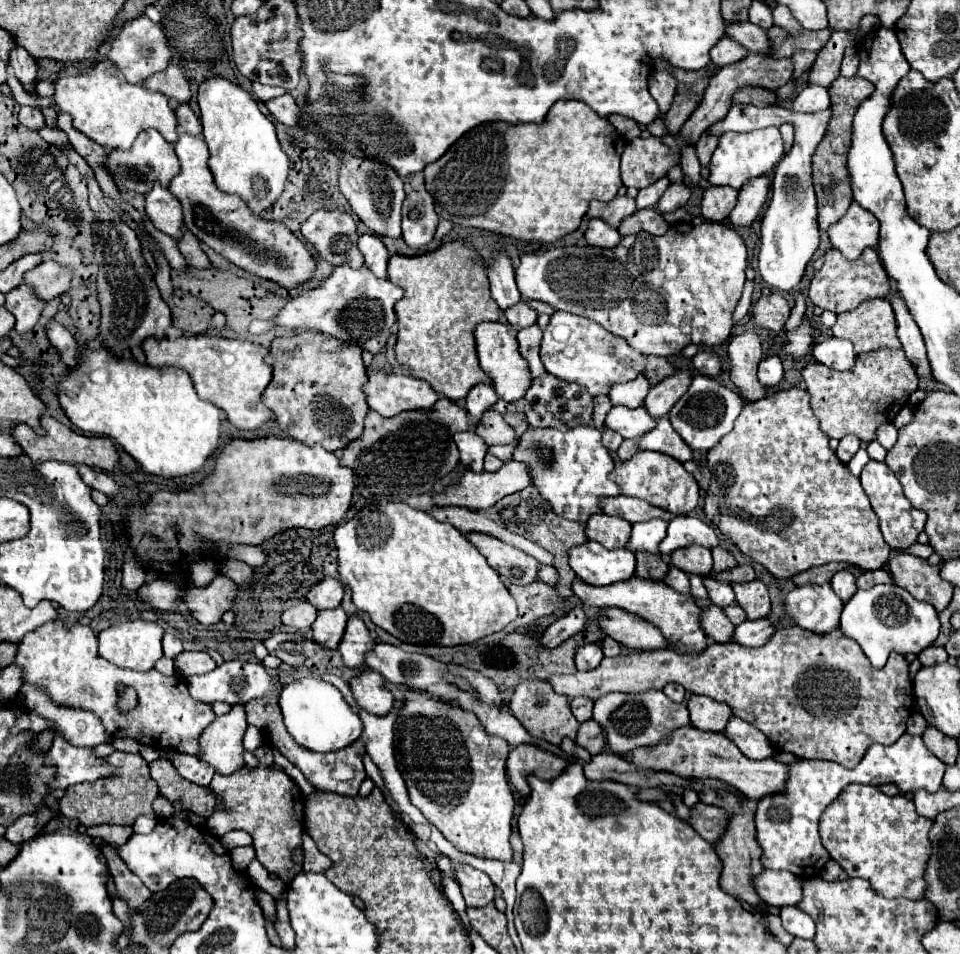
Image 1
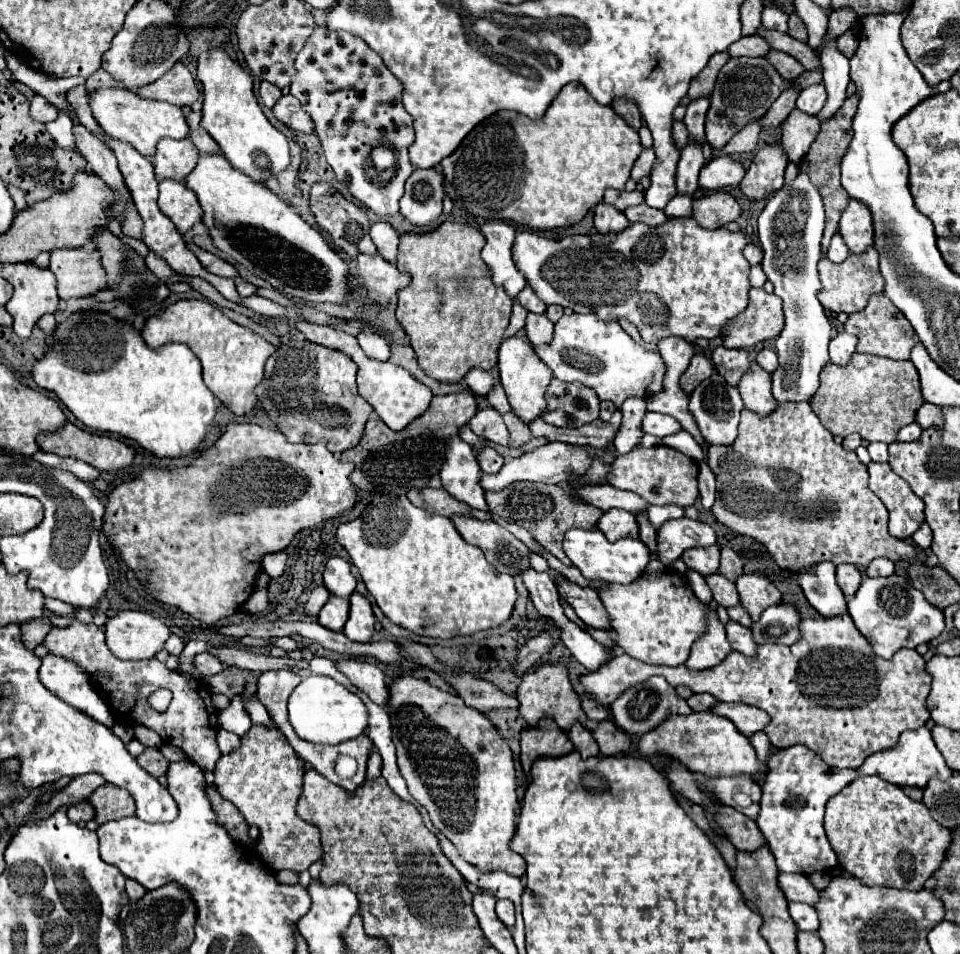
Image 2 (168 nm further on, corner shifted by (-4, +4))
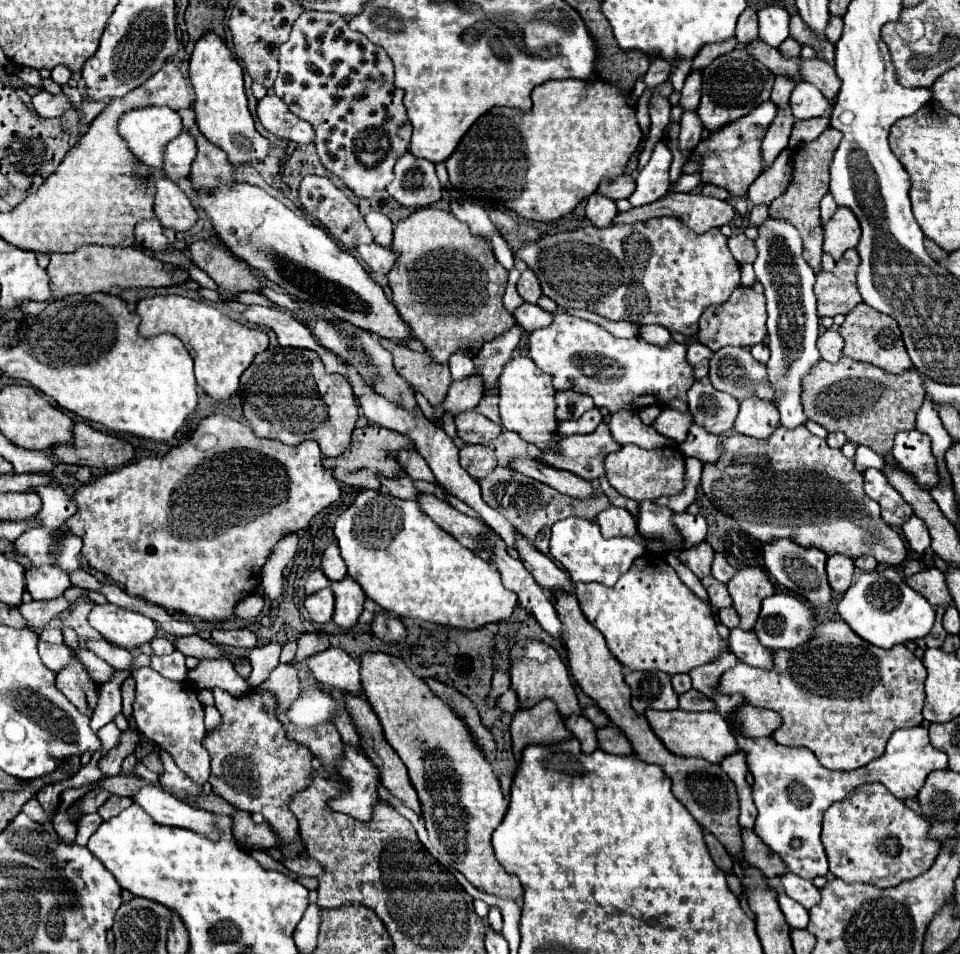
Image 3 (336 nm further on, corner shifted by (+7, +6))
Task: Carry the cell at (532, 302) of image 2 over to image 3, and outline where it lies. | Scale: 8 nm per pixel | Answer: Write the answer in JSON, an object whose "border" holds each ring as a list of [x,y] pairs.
{"border":[[[529,268],[521,274],[521,278],[519,278],[519,282],[517,282],[517,292],[519,292],[519,296],[521,296],[525,302],[537,304],[537,300],[539,300],[539,296],[541,296],[541,286],[539,286],[537,276],[535,276]]]}

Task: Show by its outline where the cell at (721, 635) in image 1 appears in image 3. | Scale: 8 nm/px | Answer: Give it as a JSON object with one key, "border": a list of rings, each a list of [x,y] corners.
{"border":[[[735,628],[729,634],[729,650],[745,664],[755,666],[755,668],[771,668],[773,666],[773,658],[771,658],[771,650],[761,646],[757,636],[749,630],[741,630]]]}

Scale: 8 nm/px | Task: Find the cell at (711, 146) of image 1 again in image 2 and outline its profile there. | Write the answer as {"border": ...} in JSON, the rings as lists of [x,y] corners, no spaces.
{"border":[[[730,58],[724,68],[720,70],[716,78],[714,92],[710,96],[710,108],[706,114],[706,142],[714,148],[720,150],[726,146],[726,142],[740,130],[752,122],[758,120],[766,114],[766,110],[772,106],[772,102],[790,86],[796,86],[800,90],[812,86],[812,84],[822,84],[822,72],[804,72],[796,80],[784,80],[774,66],[764,60],[764,58]]]}

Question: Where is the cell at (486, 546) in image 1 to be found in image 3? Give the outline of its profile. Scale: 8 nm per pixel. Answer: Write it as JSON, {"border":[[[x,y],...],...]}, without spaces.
{"border":[[[421,494],[417,502],[419,502],[421,510],[435,524],[439,524],[445,532],[449,532],[465,548],[469,548],[473,554],[477,554],[485,562],[493,562],[493,544],[497,544],[501,540],[497,536],[497,532],[493,532],[493,528],[485,526],[477,518],[457,512],[451,504],[443,502],[431,494]]]}

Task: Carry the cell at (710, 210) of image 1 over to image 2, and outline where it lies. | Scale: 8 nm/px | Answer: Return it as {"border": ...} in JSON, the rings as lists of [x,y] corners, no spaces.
{"border":[[[714,192],[710,196],[698,198],[692,202],[692,218],[704,230],[722,228],[728,222],[738,220],[740,206],[728,192]]]}

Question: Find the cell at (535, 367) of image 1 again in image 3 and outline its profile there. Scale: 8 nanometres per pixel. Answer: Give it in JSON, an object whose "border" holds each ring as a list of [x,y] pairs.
{"border":[[[521,304],[517,310],[515,310],[515,320],[517,324],[525,330],[525,332],[533,332],[537,328],[545,328],[551,324],[553,320],[553,314],[541,310],[537,304]]]}

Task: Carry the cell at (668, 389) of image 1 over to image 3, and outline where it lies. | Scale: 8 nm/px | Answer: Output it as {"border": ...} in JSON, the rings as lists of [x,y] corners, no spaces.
{"border":[[[691,342],[687,346],[687,362],[693,368],[693,376],[695,380],[703,380],[707,376],[709,370],[709,358],[713,356],[713,352],[709,348],[705,348],[699,342]]]}

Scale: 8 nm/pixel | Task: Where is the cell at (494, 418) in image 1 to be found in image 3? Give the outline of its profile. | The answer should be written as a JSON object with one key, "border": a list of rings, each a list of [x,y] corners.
{"border":[[[467,410],[455,416],[457,424],[457,434],[467,442],[467,444],[489,444],[501,434],[501,426],[485,418],[483,414],[475,410]]]}

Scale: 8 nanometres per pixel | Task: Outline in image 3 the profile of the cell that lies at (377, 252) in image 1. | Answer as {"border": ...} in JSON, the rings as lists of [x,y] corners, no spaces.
{"border":[[[369,212],[365,216],[365,222],[367,222],[367,228],[373,234],[373,240],[377,244],[389,248],[391,246],[391,238],[393,238],[393,222],[381,212]]]}

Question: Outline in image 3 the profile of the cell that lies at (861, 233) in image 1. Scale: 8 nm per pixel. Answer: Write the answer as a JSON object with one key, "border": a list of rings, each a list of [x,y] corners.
{"border":[[[841,206],[833,214],[833,218],[825,224],[823,232],[825,232],[823,250],[829,252],[835,260],[839,260],[845,250],[855,248],[861,238],[861,228],[855,214],[849,208]]]}

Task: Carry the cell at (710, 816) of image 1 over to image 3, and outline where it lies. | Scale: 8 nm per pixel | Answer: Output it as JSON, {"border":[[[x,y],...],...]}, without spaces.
{"border":[[[743,828],[741,838],[743,838],[743,860],[747,864],[757,866],[767,878],[781,876],[787,872],[783,862],[779,868],[779,856],[775,852],[771,852],[767,846],[763,846],[763,840],[753,830]]]}

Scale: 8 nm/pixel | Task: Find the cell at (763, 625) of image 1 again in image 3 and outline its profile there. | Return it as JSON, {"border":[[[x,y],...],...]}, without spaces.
{"border":[[[783,592],[773,594],[763,600],[753,632],[761,644],[771,650],[797,648],[813,634],[813,616],[815,610],[811,610],[803,600]]]}

